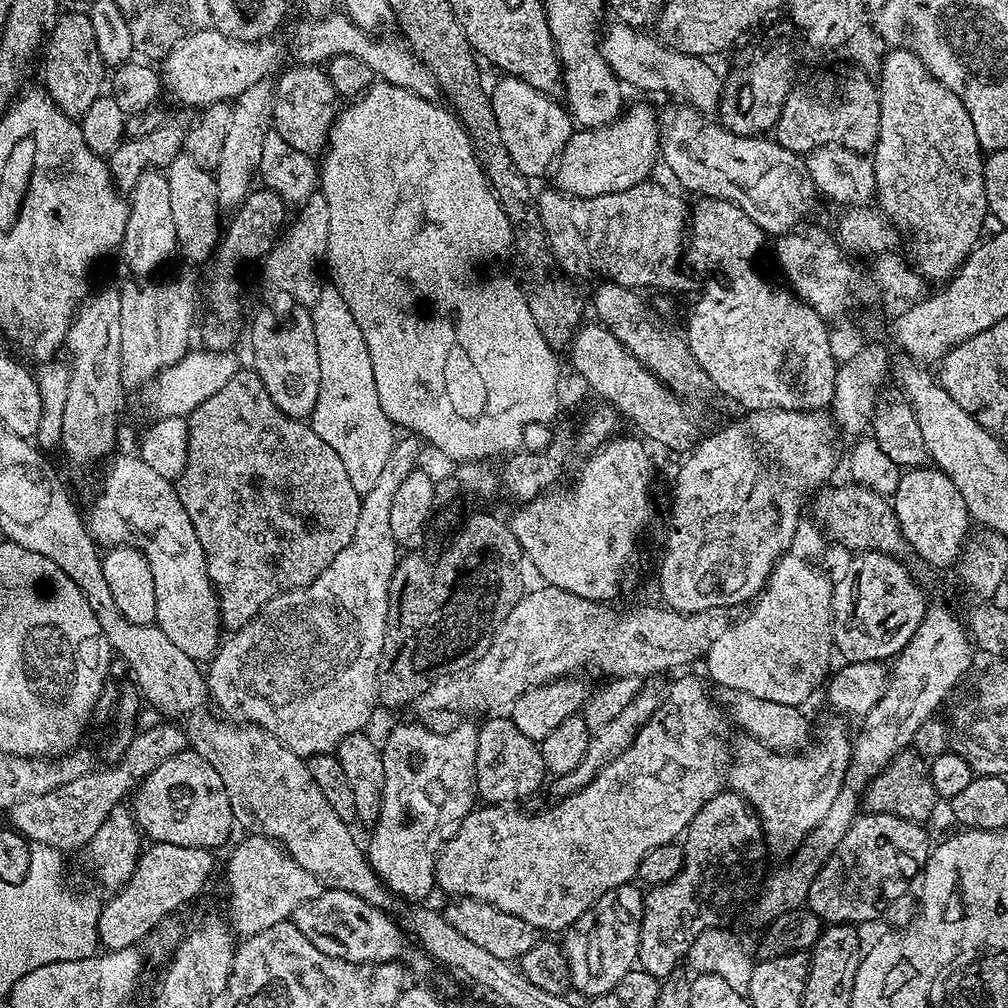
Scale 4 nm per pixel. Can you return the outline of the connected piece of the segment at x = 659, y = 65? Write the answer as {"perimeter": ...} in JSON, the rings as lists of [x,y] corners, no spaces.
{"perimeter":[[[612,22],[608,33],[606,32],[607,28],[602,36],[602,51],[606,62],[612,73],[629,89],[632,87],[641,88],[644,92],[669,92],[682,100],[680,102],[703,114],[712,114],[716,107],[721,107],[720,76],[708,65],[711,63],[707,59],[682,54],[668,47],[655,35],[631,28],[628,24]]]}

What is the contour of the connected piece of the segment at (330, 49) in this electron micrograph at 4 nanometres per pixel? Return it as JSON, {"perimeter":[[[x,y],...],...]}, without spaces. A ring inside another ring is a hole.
{"perimeter":[[[337,10],[320,20],[301,19],[301,24],[292,32],[292,56],[297,65],[320,66],[336,56],[353,56],[362,61],[383,83],[418,94],[423,100],[433,102],[441,99],[442,93],[434,74],[416,57],[403,39],[395,35],[369,34],[360,29],[348,15]]]}

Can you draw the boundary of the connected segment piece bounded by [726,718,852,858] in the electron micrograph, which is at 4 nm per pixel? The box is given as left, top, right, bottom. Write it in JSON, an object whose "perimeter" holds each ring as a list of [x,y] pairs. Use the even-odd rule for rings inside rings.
{"perimeter":[[[840,718],[832,719],[836,720],[826,721],[817,732],[815,729],[814,743],[807,749],[808,756],[776,752],[773,748],[767,748],[751,738],[744,738],[737,748],[735,745],[734,759],[726,772],[726,784],[755,812],[757,820],[760,821],[760,829],[764,832],[764,843],[771,855],[773,852],[776,856],[784,856],[783,858],[791,857],[800,847],[800,843],[822,822],[822,818],[826,818],[830,806],[834,806],[834,798],[838,798],[852,757],[852,740],[844,729],[845,721]]]}

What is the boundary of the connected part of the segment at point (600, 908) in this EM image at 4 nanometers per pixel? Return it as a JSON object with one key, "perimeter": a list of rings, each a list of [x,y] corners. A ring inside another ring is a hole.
{"perimeter":[[[629,882],[602,894],[572,923],[571,931],[588,932],[588,936],[572,936],[562,951],[568,966],[573,989],[585,992],[591,998],[613,993],[620,980],[637,967],[640,941],[640,913],[644,911],[644,892]]]}

